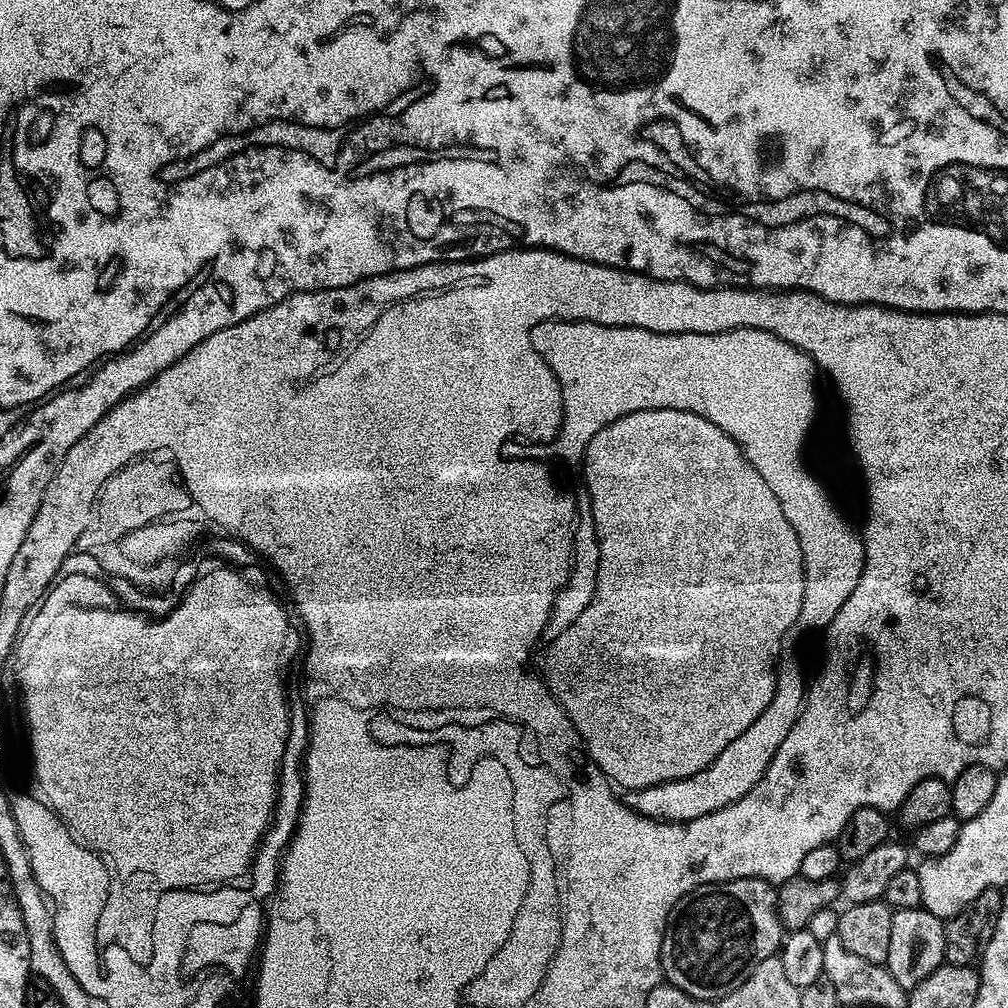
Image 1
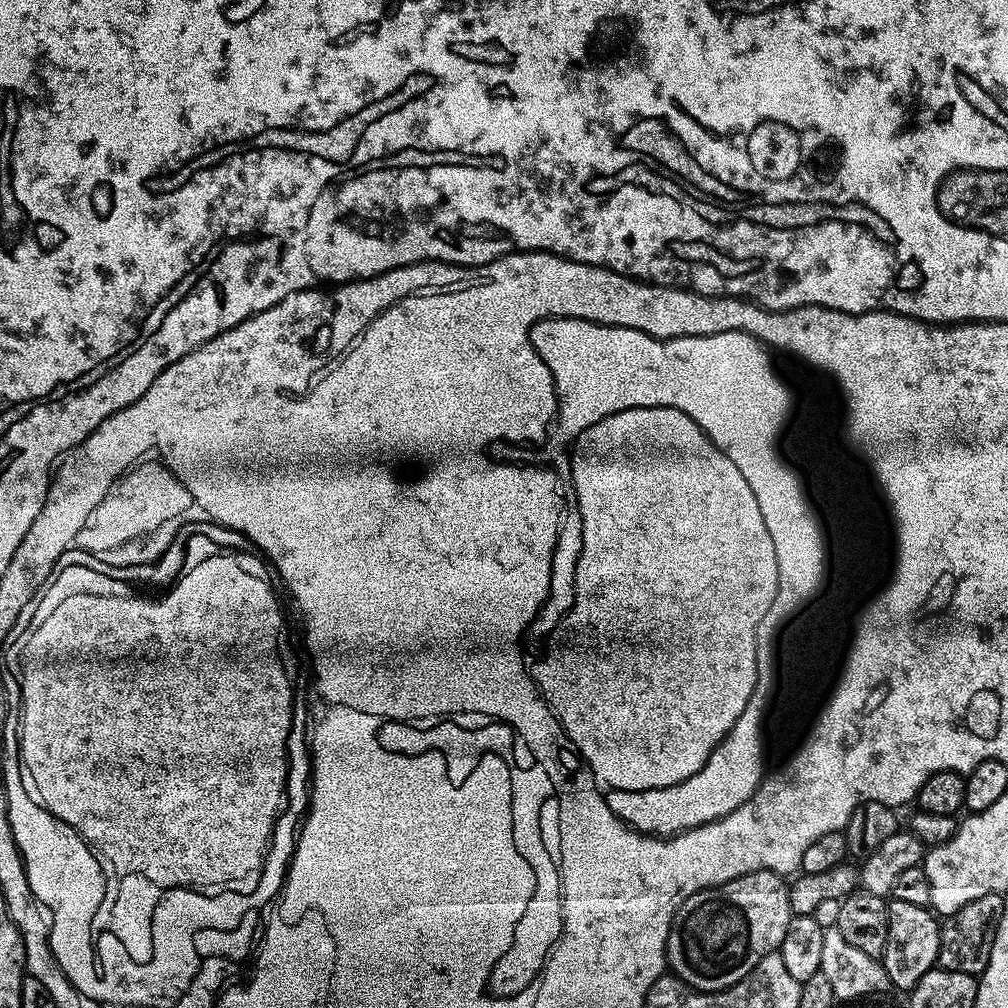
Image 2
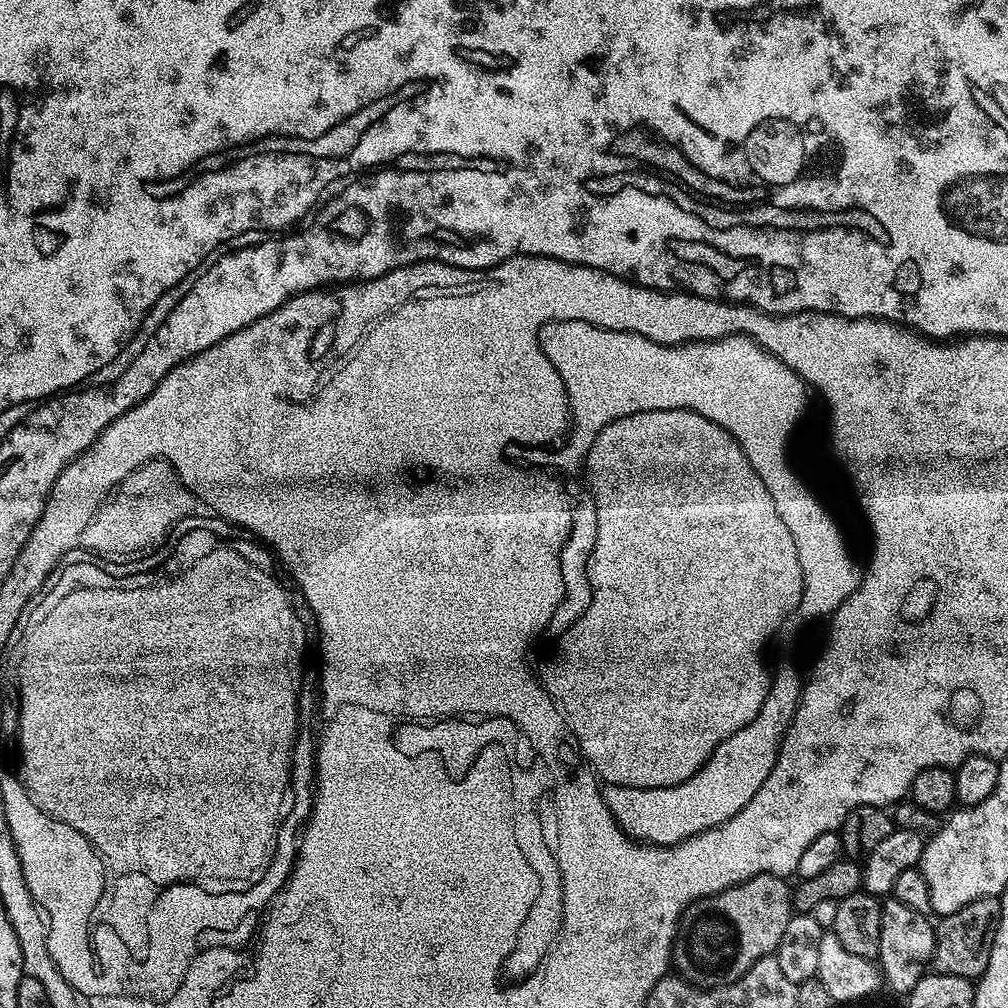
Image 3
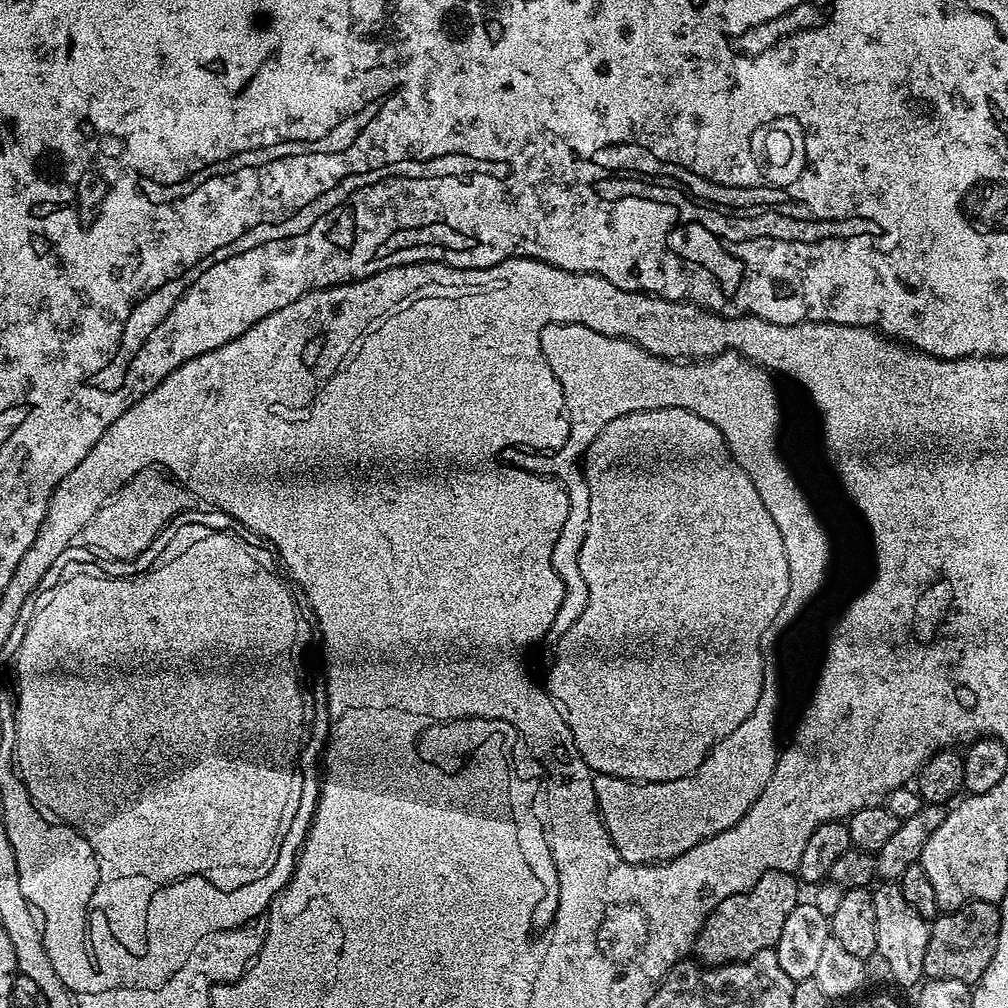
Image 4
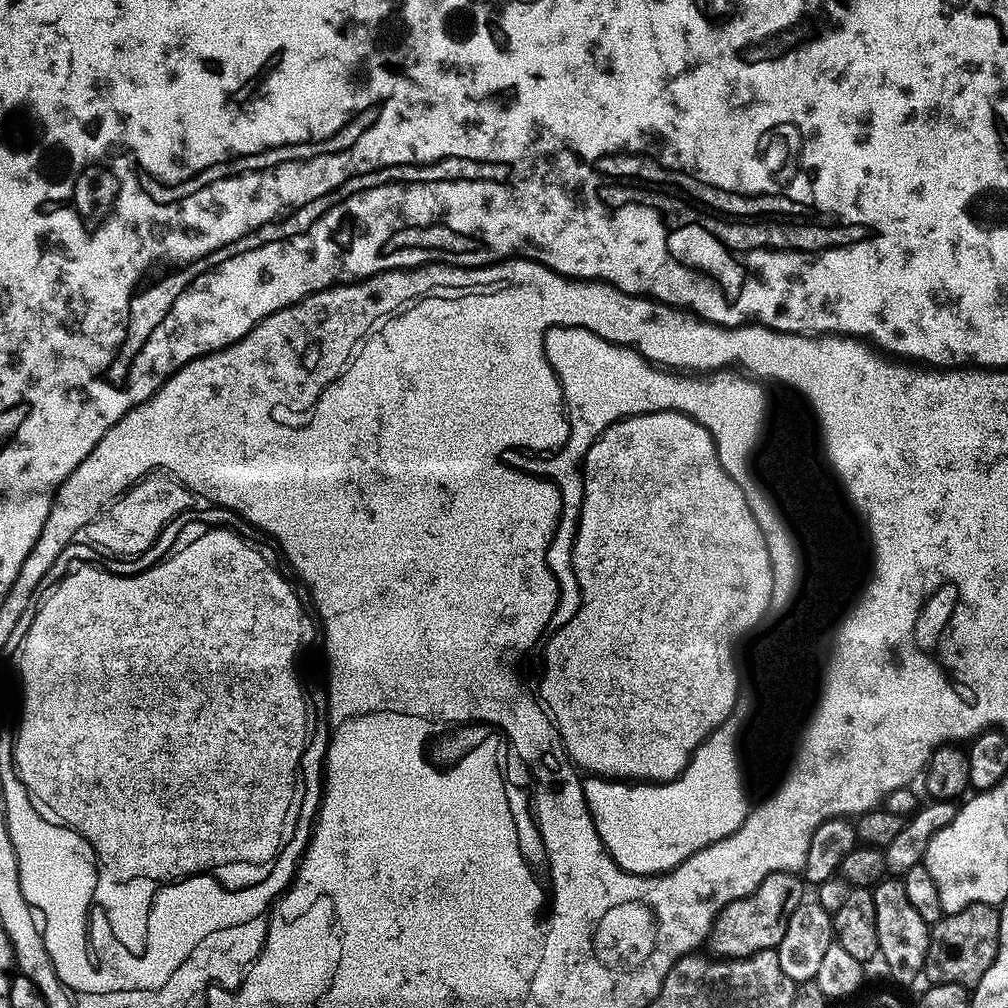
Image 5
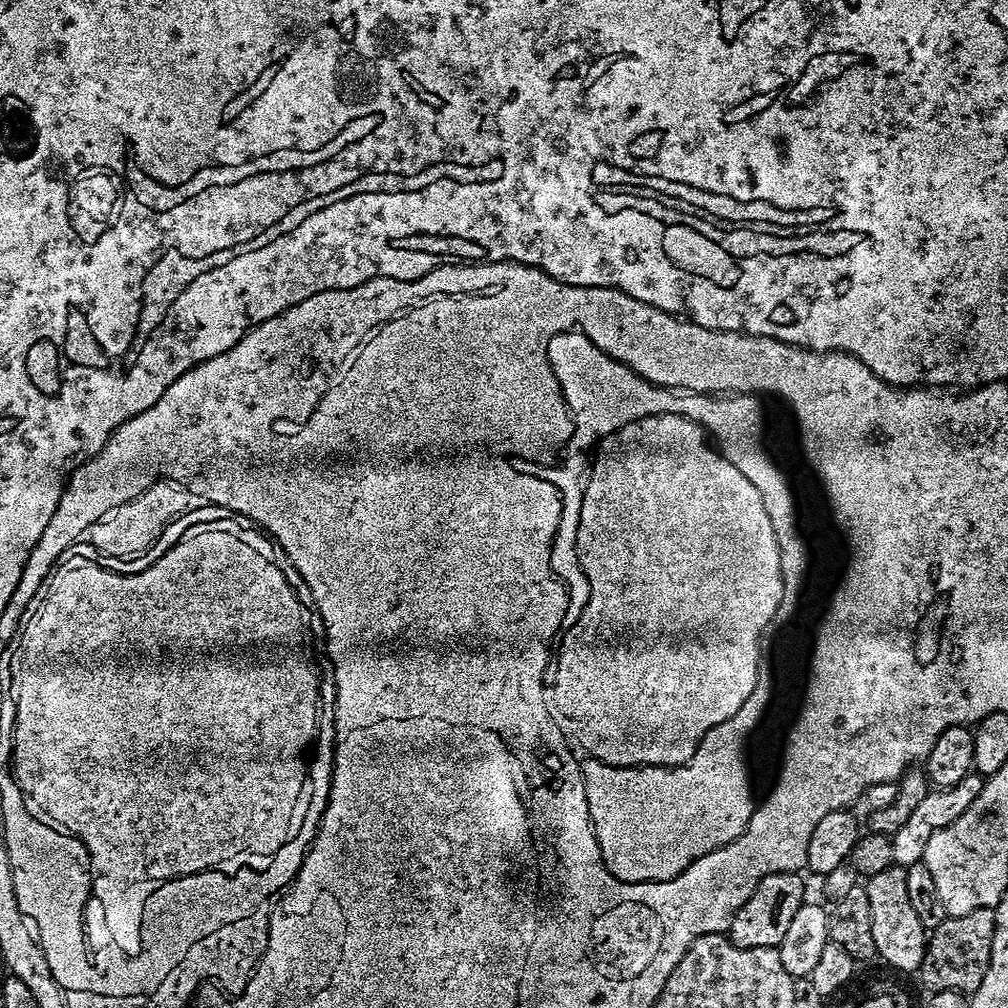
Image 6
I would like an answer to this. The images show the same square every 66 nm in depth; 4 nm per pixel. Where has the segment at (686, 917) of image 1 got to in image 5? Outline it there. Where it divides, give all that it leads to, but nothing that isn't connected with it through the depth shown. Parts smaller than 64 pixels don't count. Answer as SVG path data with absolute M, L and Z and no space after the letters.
M771 872L751 894L730 902L720 911L712 924L711 951L720 958L739 958L775 950L782 942L782 934L786 934L790 914L805 903L804 888L805 881L795 872Z

